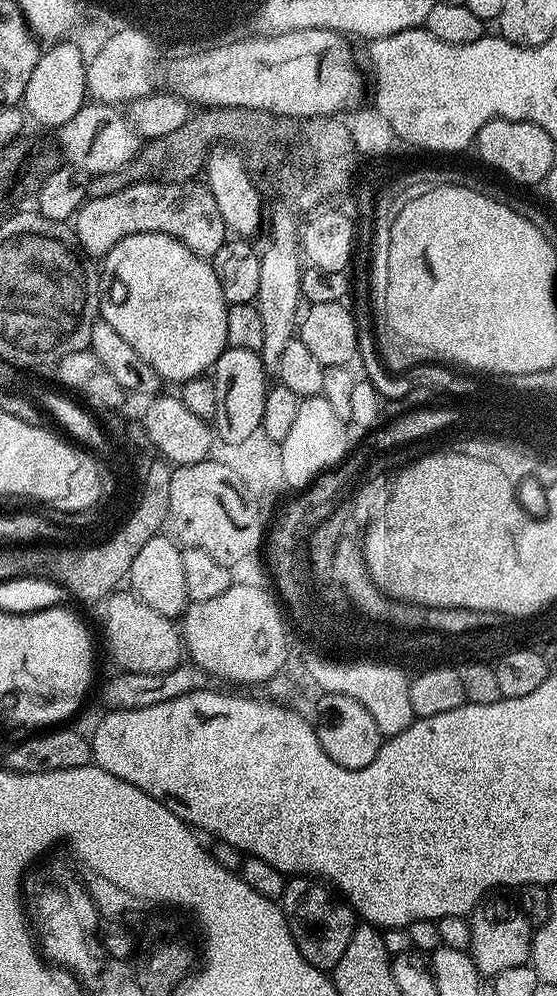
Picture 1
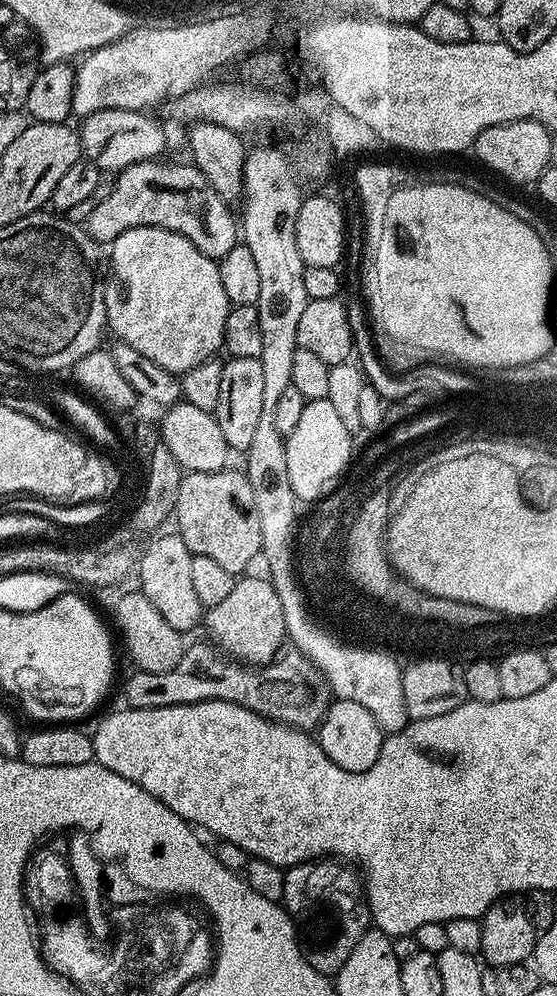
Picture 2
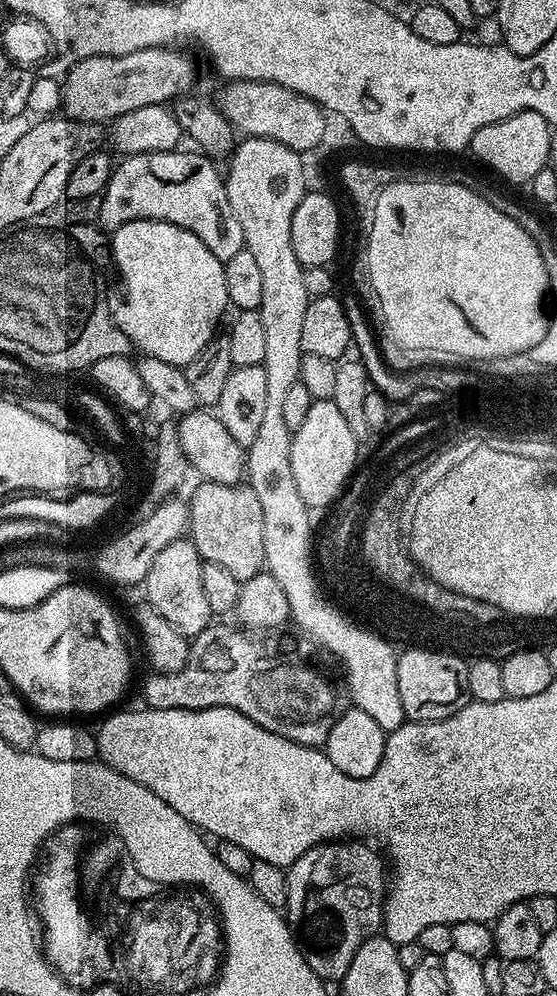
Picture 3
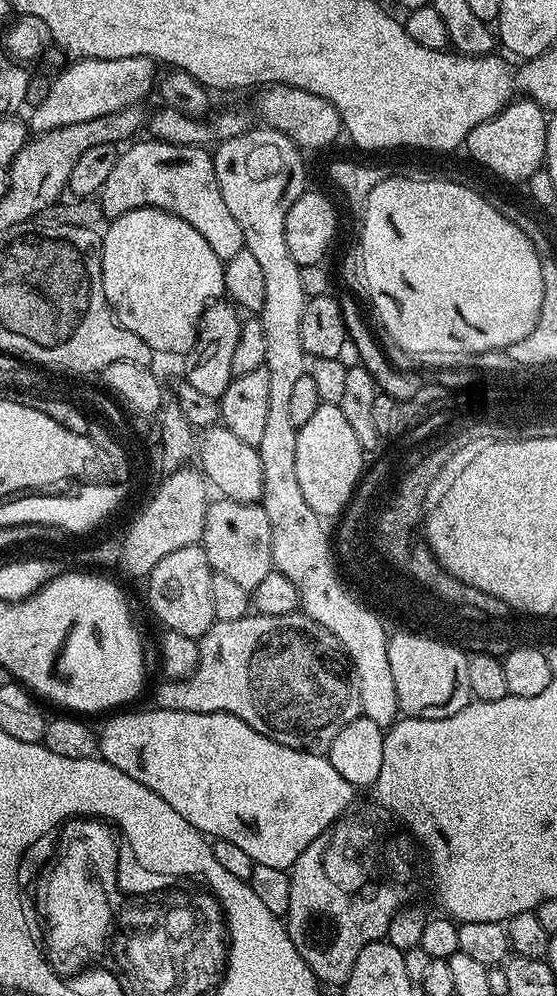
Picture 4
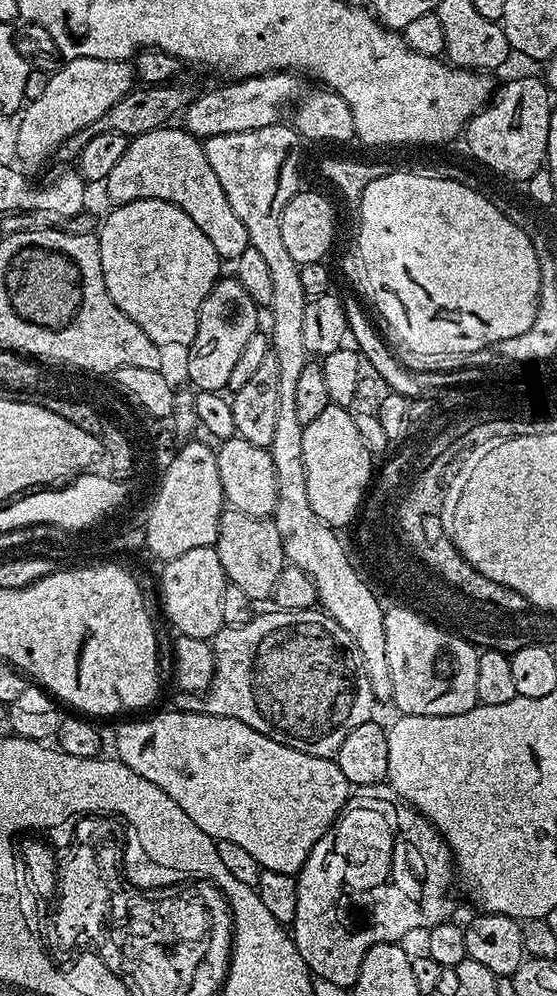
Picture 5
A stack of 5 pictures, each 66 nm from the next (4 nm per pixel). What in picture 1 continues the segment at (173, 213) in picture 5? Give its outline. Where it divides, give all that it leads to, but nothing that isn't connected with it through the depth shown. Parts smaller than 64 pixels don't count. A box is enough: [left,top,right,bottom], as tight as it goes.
[99,234,228,386]

